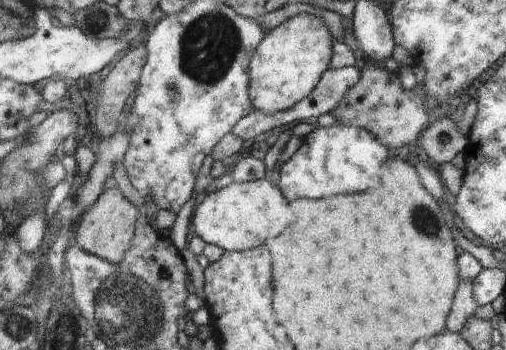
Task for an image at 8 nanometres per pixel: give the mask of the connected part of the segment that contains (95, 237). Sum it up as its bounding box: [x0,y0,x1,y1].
[72,189,138,264]

